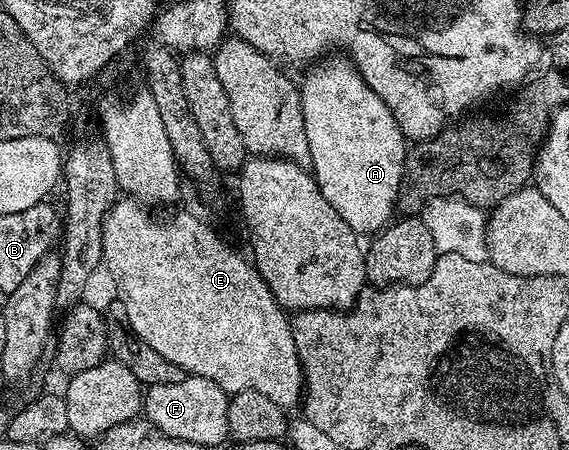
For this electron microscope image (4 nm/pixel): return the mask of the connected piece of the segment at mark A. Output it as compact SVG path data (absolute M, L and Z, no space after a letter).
M329 56L320 64L314 65L309 72L305 83L300 83L299 89L301 111L307 124L307 144L311 148L311 173L327 204L331 204L331 208L335 208L335 212L339 212L339 216L347 220L347 224L358 236L376 235L394 217L393 206L395 210L403 190L407 157L405 133L397 127L395 116L391 116L387 104L379 100L377 93L366 84L352 62L341 56Z

